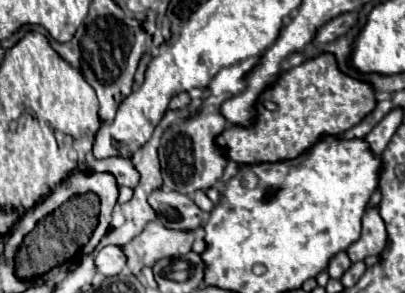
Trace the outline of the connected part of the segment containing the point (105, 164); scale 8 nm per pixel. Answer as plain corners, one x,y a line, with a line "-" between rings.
112,156
112,158
104,158
104,160
94,160
94,158
86,158
80,164
82,172
108,172
114,174
118,186
130,186
134,188
138,184
138,172
134,170
134,166
130,164
128,158
120,158
120,156

